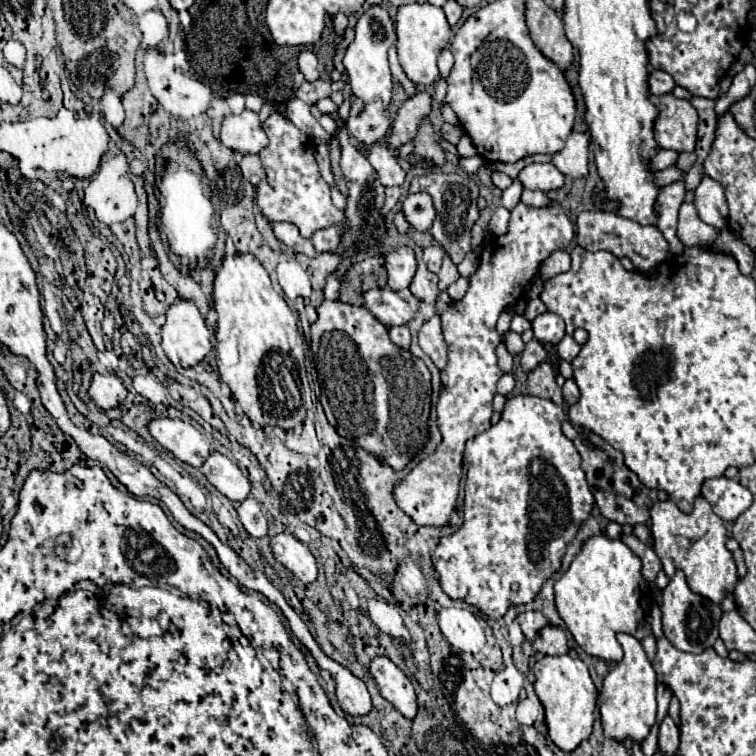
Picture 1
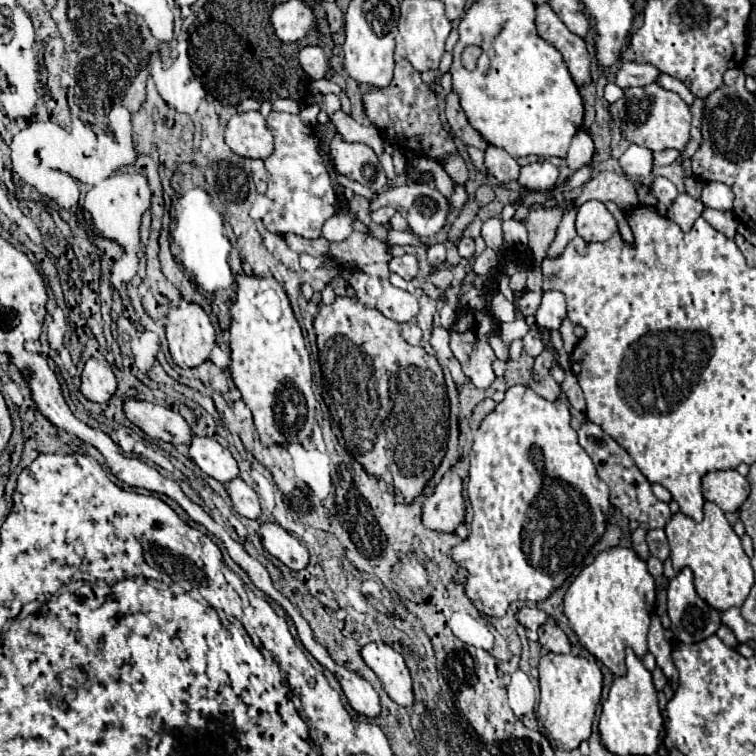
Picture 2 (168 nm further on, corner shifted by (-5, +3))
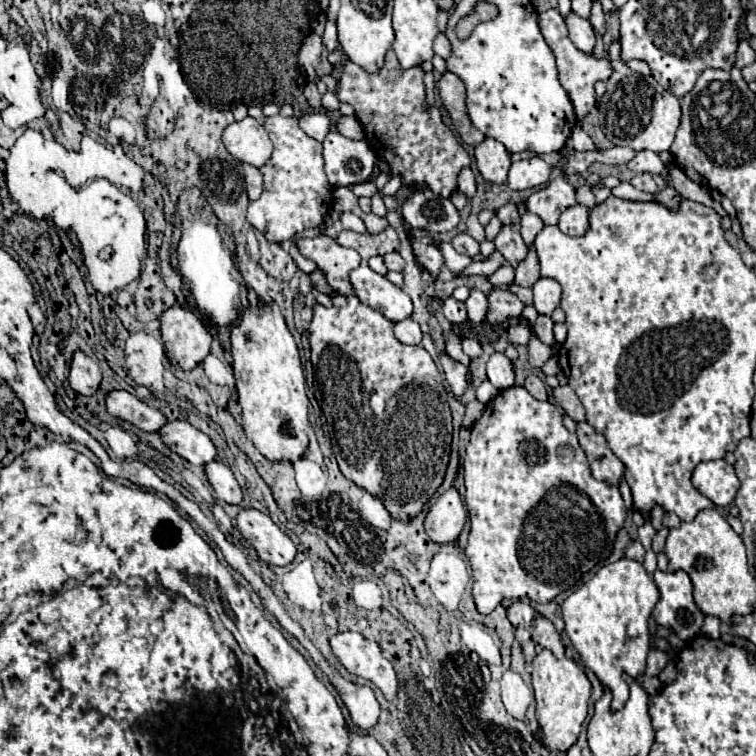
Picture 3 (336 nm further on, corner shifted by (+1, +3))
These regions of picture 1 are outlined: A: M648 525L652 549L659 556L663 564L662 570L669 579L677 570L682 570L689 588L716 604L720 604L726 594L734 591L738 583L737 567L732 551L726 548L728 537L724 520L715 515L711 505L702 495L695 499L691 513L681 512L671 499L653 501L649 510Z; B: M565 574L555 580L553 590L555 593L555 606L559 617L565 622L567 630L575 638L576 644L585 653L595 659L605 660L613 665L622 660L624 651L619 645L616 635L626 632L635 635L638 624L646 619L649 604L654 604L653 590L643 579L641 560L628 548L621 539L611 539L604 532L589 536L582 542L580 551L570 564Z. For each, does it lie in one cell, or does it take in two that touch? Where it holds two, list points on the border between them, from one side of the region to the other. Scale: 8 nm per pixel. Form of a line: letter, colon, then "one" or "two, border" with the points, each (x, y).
A: one
B: one

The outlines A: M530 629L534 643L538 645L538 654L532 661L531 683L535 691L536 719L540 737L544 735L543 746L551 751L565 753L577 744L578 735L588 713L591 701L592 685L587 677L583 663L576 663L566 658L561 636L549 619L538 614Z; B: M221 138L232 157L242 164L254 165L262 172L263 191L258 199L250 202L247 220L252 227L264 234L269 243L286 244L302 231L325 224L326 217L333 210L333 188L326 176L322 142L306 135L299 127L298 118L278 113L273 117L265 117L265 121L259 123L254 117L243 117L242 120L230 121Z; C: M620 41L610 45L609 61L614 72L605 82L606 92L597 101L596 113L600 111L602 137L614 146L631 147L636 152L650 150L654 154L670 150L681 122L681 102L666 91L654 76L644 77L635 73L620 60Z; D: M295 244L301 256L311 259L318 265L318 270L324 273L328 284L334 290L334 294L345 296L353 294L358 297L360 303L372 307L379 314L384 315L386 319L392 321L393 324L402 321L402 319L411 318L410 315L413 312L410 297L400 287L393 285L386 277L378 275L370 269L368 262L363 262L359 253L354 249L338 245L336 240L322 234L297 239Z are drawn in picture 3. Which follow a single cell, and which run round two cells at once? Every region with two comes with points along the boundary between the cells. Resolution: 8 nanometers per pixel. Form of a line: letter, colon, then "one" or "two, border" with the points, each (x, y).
A: two, border (540, 649), (548, 649), (558, 658), (565, 656)
B: two, border (263, 123), (263, 127), (272, 144), (272, 151), (269, 158), (259, 167)
C: one
D: two, border (362, 261), (348, 275), (353, 293)

